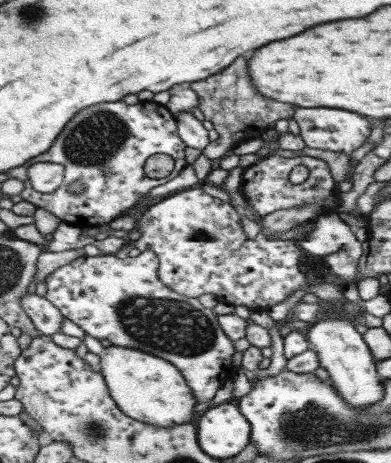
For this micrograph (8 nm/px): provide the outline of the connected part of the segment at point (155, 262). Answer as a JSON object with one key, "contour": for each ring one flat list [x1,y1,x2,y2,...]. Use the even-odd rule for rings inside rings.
{"contour":[[142,248,136,257,120,259,115,254,81,256,71,263,58,267,45,278,47,299,63,315,73,321,86,335,95,339,108,339,111,345,139,349,173,364,191,387,197,403,211,401,225,382,233,381,238,370,233,365,233,341,221,329,218,315,203,307,196,297,187,297,165,285,158,276,159,258,153,251]]}

